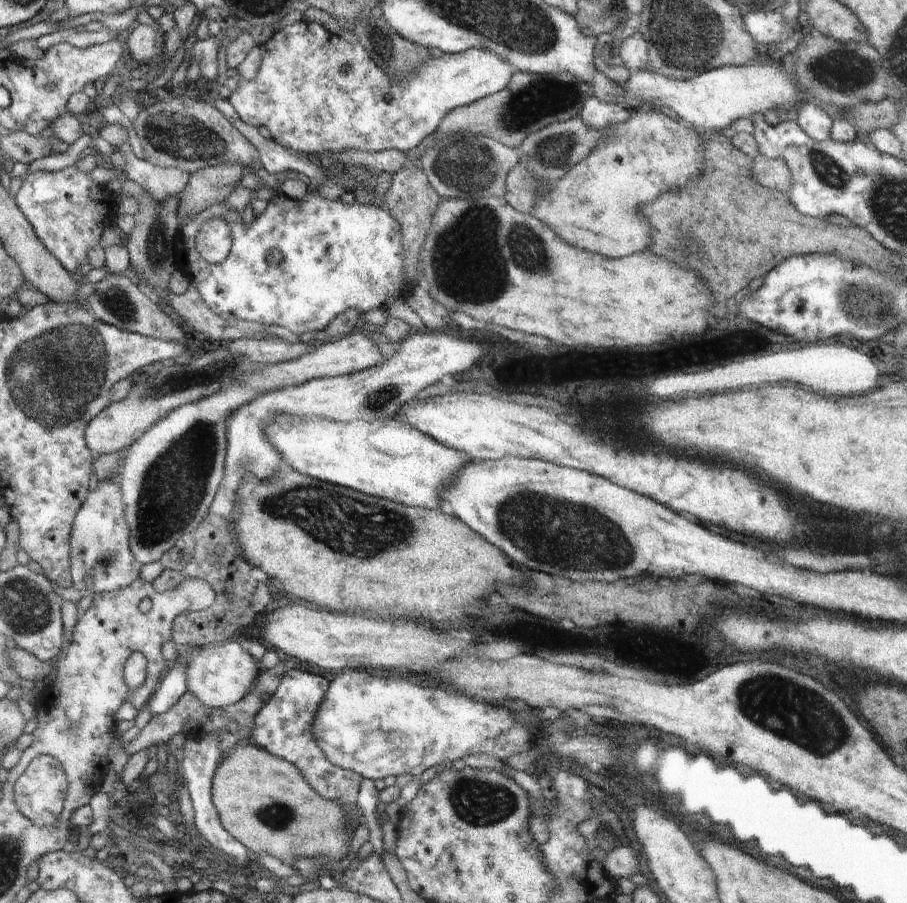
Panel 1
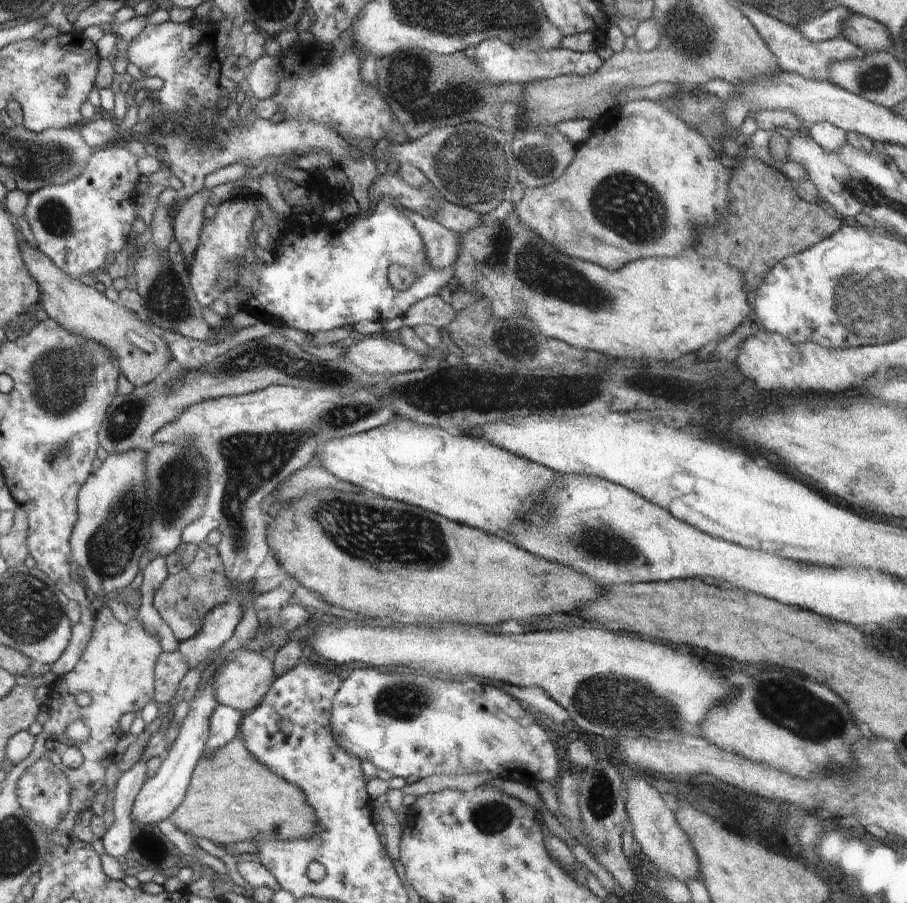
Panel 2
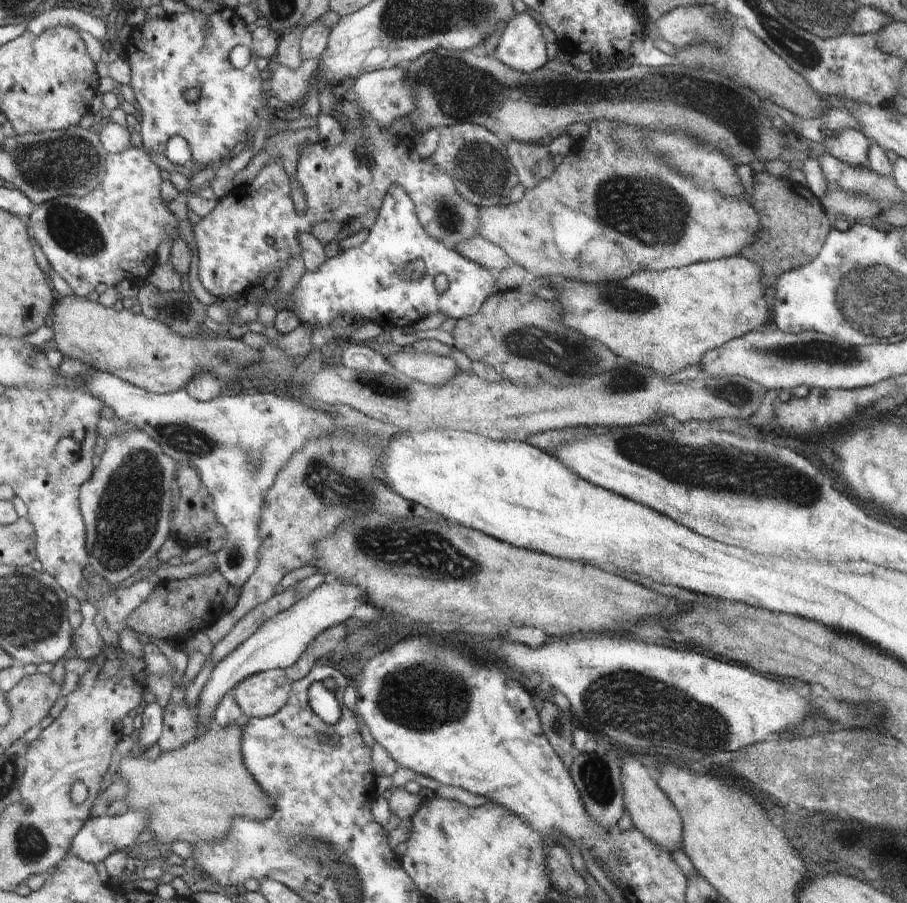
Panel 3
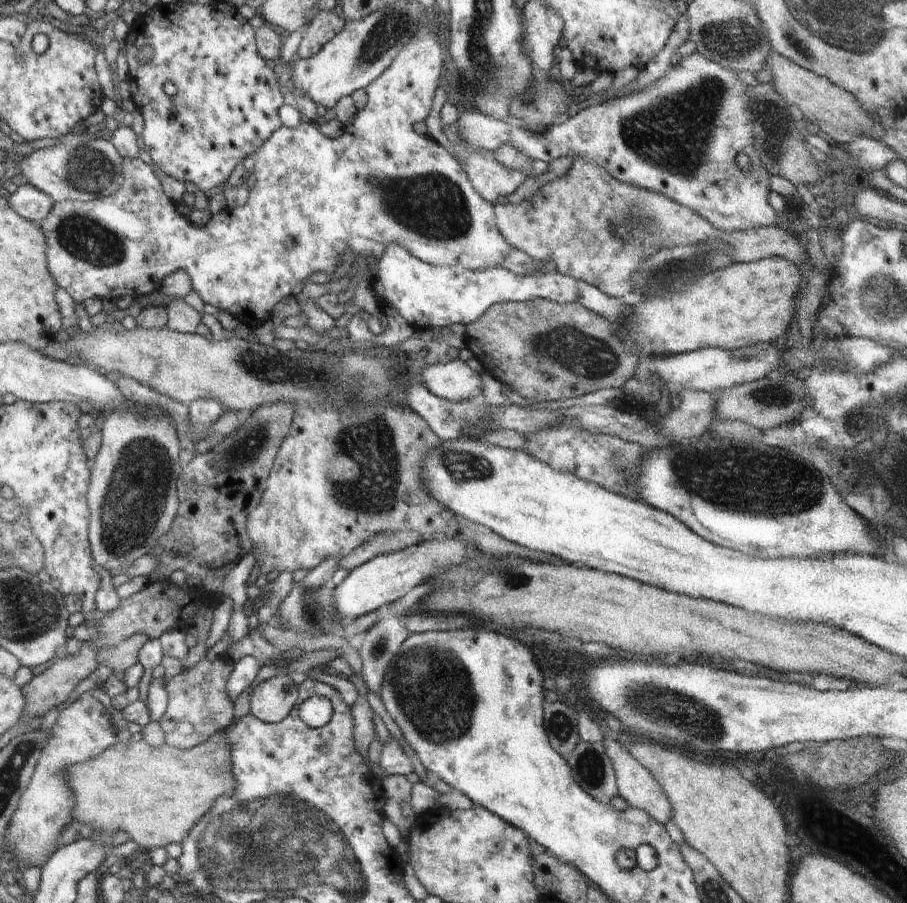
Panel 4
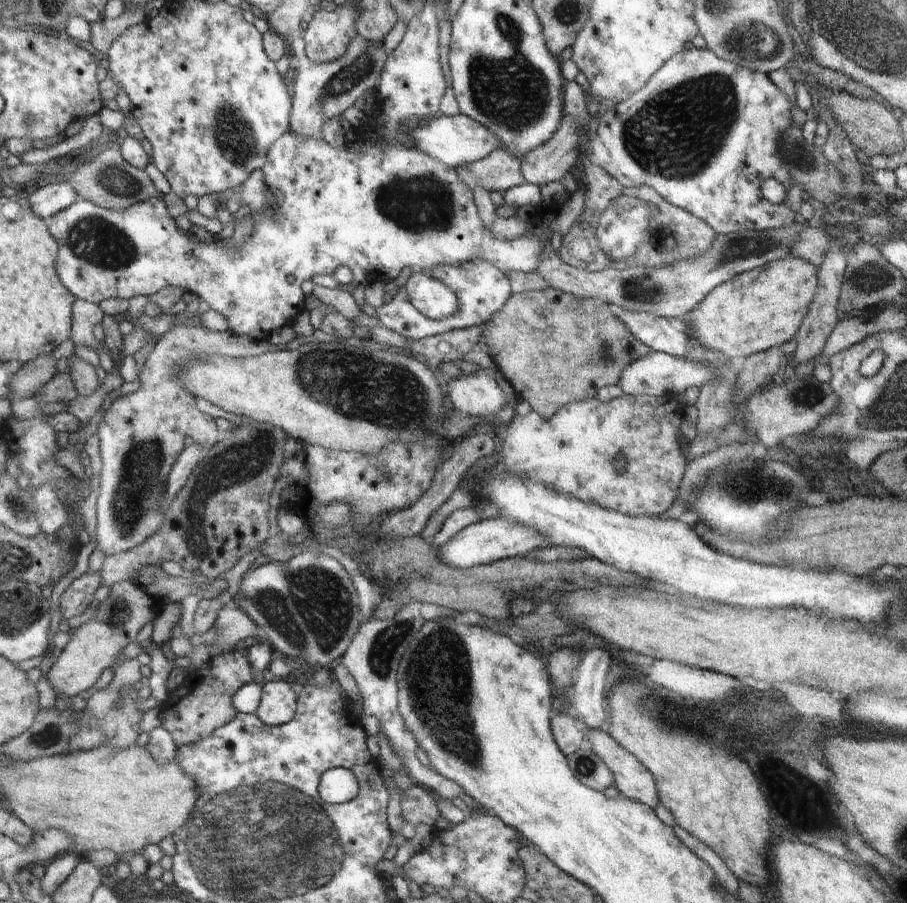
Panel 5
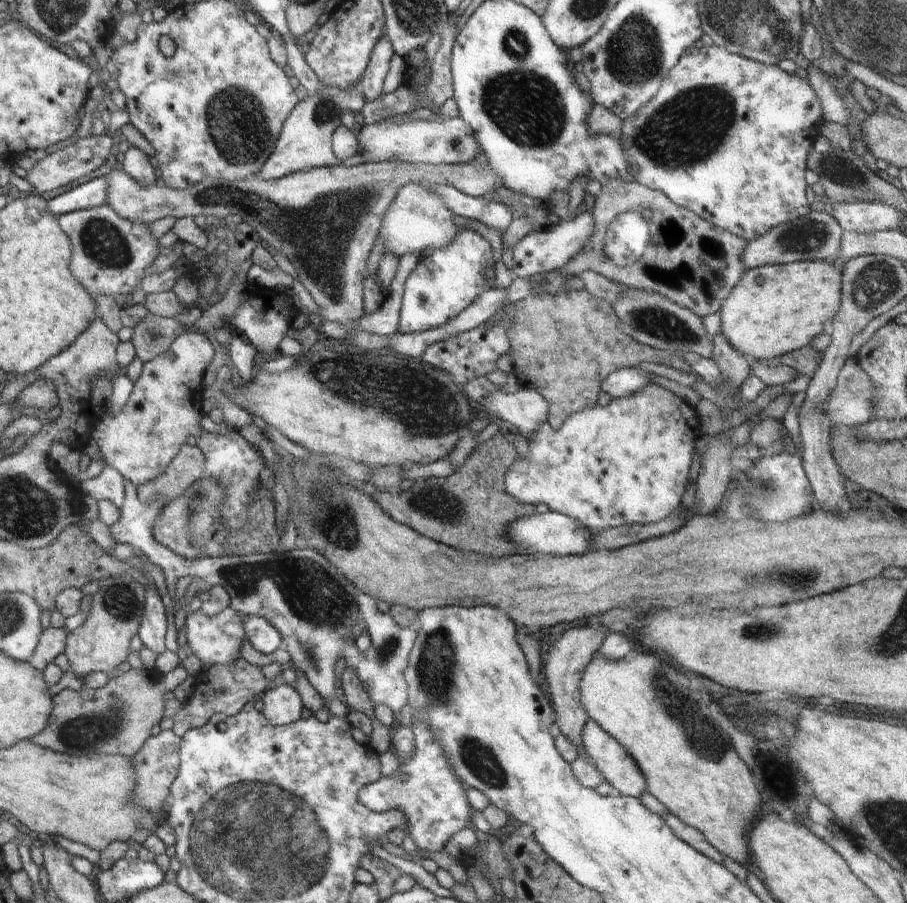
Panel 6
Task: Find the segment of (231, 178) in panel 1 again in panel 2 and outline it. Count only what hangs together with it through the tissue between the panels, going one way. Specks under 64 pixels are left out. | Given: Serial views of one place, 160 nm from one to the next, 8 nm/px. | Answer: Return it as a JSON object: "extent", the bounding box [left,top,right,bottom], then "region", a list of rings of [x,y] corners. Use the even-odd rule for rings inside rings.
{"extent":[172,188,212,262],"region":[[[202,188],[194,196],[180,205],[172,216],[173,236],[184,253],[186,262],[195,256],[199,241],[201,240],[202,228],[204,226],[204,211],[208,206],[212,190]]]}

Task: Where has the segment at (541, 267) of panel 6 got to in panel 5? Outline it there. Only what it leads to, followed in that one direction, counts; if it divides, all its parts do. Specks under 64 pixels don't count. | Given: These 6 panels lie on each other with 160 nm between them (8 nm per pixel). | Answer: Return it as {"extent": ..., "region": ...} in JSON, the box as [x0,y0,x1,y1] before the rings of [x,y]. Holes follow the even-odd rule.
{"extent":[50,1,549,342],"region":[[[429,1],[419,15],[411,18],[401,42],[387,56],[375,94],[378,114],[374,118],[366,118],[358,127],[360,137],[351,136],[353,141],[357,140],[363,146],[358,160],[344,160],[346,150],[330,146],[323,138],[304,140],[294,133],[284,133],[272,146],[261,170],[265,183],[278,200],[254,219],[253,235],[241,248],[222,249],[220,245],[228,244],[231,238],[215,238],[214,242],[206,244],[198,242],[192,234],[183,233],[168,216],[160,196],[149,197],[144,203],[122,211],[101,207],[82,198],[55,214],[50,224],[50,231],[60,246],[57,273],[64,286],[76,298],[96,304],[106,298],[149,297],[168,285],[182,287],[223,314],[231,332],[262,342],[268,341],[275,330],[292,325],[296,315],[305,310],[306,295],[301,289],[302,282],[316,275],[332,274],[338,266],[348,266],[352,270],[353,282],[363,283],[364,286],[378,282],[387,284],[406,266],[415,273],[436,265],[459,265],[474,259],[487,260],[504,274],[507,270],[526,275],[536,271],[549,242],[532,233],[511,241],[497,239],[478,216],[472,190],[460,180],[455,168],[428,156],[420,148],[388,143],[394,138],[396,140],[400,132],[407,131],[407,124],[412,118],[417,116],[425,120],[434,116],[446,92],[446,81],[438,59],[435,4]]]}

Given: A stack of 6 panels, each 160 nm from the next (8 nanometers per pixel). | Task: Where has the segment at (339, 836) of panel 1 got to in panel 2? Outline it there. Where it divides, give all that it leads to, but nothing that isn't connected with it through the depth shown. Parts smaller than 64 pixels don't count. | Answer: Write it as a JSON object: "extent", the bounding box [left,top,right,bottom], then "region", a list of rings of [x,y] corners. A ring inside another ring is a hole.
{"extent":[171,737,318,848],"region":[[[236,737],[226,746],[214,750],[214,754],[201,757],[194,768],[186,796],[171,815],[171,820],[180,831],[189,832],[222,848],[252,840],[255,843],[262,836],[276,840],[305,841],[312,838],[318,828],[318,818],[304,792],[294,784],[288,784],[286,778],[280,778],[280,774],[274,770],[268,770],[268,766],[260,764],[244,740]]]}

